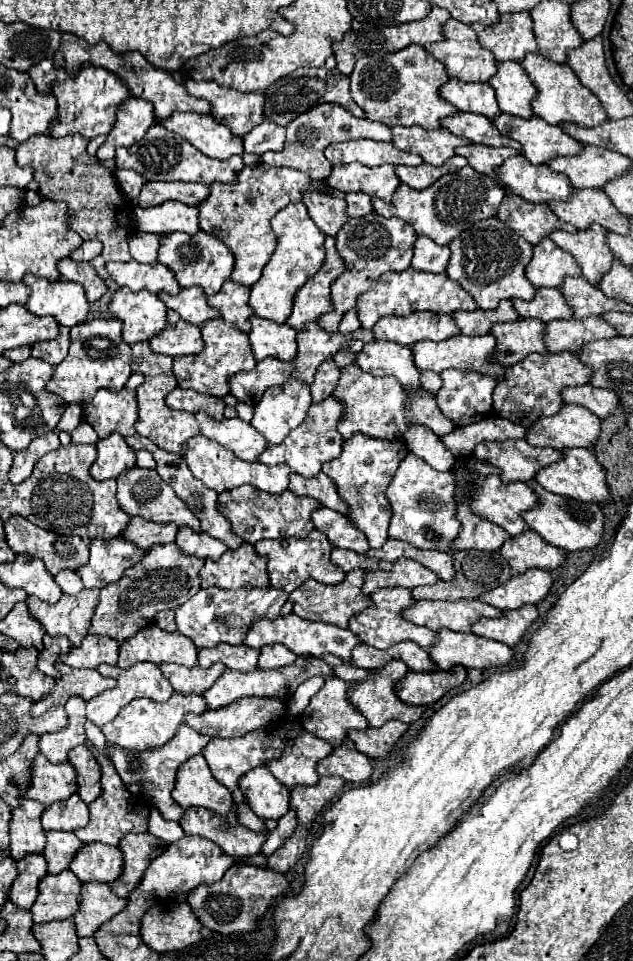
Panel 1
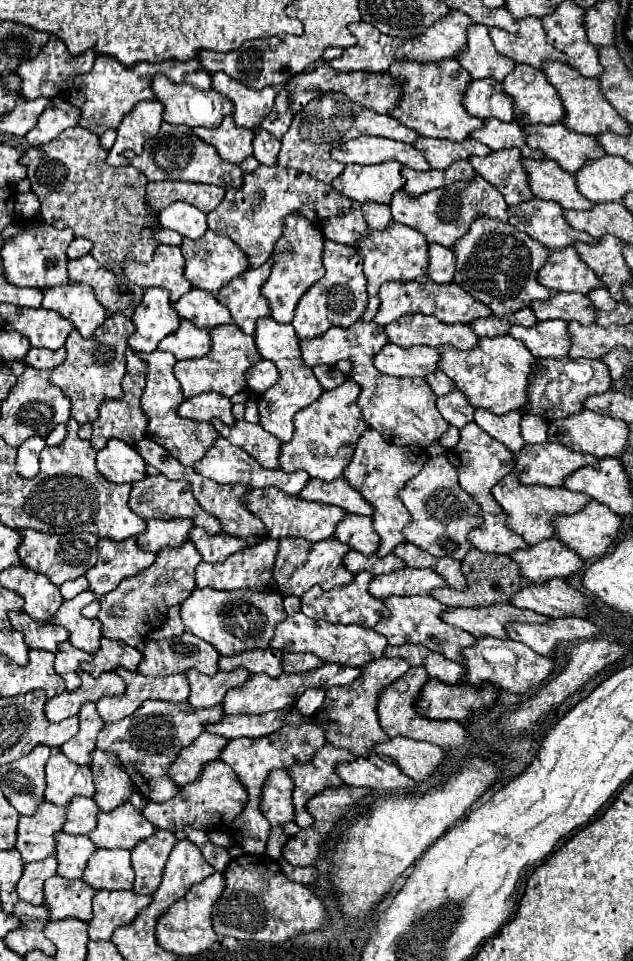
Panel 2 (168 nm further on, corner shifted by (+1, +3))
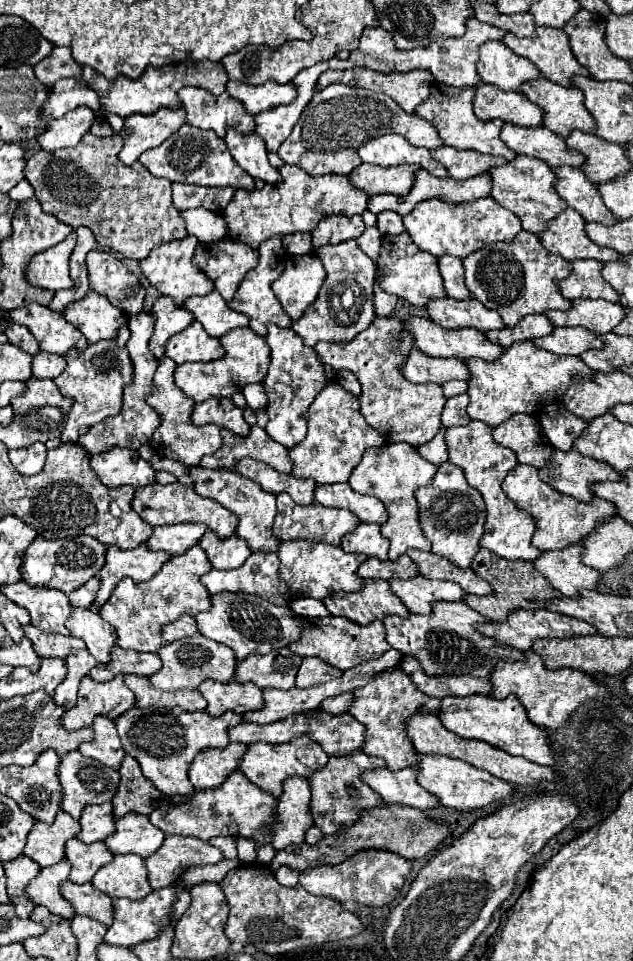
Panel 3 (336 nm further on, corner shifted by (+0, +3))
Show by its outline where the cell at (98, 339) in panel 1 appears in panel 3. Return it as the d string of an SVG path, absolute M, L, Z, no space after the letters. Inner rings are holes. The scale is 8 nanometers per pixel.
M121 327L121 329L119 329L119 337L115 337L115 341L99 341L99 343L93 343L93 345L89 345L89 347L85 349L85 353L77 353L75 349L69 351L65 371L63 371L59 377L53 379L55 385L59 387L61 395L75 401L75 405L71 407L71 413L69 413L69 421L67 421L67 425L65 425L65 429L63 429L63 435L61 435L61 441L63 441L63 443L69 443L69 441L75 443L77 437L79 437L79 433L77 433L79 427L85 427L85 425L91 427L91 425L95 425L95 423L99 423L99 421L103 421L103 419L107 419L107 417L111 417L111 415L117 415L117 413L121 411L123 387L129 385L131 379L133 379L133 363L131 363L131 359L129 359L127 347L125 347L127 339L129 339L129 327Z

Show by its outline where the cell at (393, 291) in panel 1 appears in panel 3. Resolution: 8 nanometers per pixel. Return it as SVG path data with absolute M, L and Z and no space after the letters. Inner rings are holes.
M451 297L433 299L427 305L427 313L443 329L473 327L483 333L493 329L505 329L499 313L487 309L483 303L475 299L467 299L467 301L457 301Z

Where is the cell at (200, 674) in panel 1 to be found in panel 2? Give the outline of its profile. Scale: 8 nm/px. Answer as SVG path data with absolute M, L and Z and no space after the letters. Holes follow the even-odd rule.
M188 669L184 675L190 683L188 703L194 709L202 709L202 707L220 705L224 693L230 687L240 687L250 673L246 673L246 669L232 669L228 673L218 671L214 677L206 677L204 673L198 673L196 669Z

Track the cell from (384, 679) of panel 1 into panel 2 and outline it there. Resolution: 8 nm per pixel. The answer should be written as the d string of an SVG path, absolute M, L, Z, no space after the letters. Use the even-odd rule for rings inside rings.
M410 667L398 681L386 685L386 689L382 689L380 697L378 697L378 719L380 719L380 727L388 733L388 737L396 737L396 735L404 735L416 741L428 741L440 747L460 747L460 745L468 745L472 739L468 737L468 733L462 729L462 725L458 725L456 721L436 721L436 719L428 719L416 713L414 709L414 701L418 697L420 687L428 681L428 675L424 673L422 667Z

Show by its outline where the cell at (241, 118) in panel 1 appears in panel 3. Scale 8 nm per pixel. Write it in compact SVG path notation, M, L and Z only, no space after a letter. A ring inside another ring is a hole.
M229 81L227 93L239 101L243 101L245 109L251 115L261 111L269 111L281 103L291 103L297 97L297 89L293 83L279 85L277 81L267 81L263 85L247 85L241 81Z

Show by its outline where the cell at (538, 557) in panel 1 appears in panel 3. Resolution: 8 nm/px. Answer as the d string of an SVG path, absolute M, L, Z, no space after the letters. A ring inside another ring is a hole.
M571 545L561 551L545 551L535 559L535 567L551 581L565 597L579 597L583 589L597 589L601 573L589 569L583 561L581 545Z

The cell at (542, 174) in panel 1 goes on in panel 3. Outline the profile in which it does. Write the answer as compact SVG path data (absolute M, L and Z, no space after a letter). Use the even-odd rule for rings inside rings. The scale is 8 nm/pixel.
M557 167L555 173L557 173L557 193L567 201L569 207L579 211L587 223L601 225L617 223L613 213L603 205L597 185L585 177L583 169Z

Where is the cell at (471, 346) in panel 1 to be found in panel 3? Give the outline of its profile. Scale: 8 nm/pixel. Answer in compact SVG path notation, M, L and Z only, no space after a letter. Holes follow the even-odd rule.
M521 341L505 349L505 353L493 361L465 361L471 371L469 381L469 397L471 403L467 407L467 413L471 419L483 421L491 427L501 425L515 413L527 413L537 415L547 403L559 399L575 377L581 377L583 381L593 381L595 371L589 369L579 357L559 357L549 351L543 351L535 347L531 341Z

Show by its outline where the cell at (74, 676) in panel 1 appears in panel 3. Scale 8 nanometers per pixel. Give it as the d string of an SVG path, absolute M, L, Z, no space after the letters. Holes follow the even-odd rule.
M123 675L107 683L97 683L91 677L83 677L79 685L77 705L65 711L61 723L65 729L75 731L81 727L91 727L97 715L109 715L111 719L117 719L133 705L135 705L135 695L131 693L131 689L125 687Z

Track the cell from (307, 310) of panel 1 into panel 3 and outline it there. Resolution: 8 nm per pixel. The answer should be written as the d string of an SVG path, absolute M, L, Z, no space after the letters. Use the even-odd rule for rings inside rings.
M353 239L339 245L325 245L317 251L317 257L321 257L323 261L327 279L315 303L307 307L305 315L299 321L293 321L293 331L303 339L307 347L315 347L319 341L329 343L351 341L375 319L373 307L373 283L377 277L375 261L369 259Z

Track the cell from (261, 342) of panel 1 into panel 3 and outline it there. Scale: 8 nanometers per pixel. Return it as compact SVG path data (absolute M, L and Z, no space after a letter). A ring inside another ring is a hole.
M267 325L267 343L271 347L271 365L269 373L263 381L265 393L269 397L267 415L269 423L265 431L271 439L281 443L283 447L291 449L295 443L301 443L307 433L307 409L313 403L313 399L325 389L327 379L323 377L323 363L319 361L319 355L307 345L303 345L303 339L295 335L293 329L283 329L277 325Z

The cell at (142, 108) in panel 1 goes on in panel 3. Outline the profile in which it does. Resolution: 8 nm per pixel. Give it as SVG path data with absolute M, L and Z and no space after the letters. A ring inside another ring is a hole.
M159 109L153 115L131 115L125 119L125 127L119 135L123 135L125 145L119 153L119 159L125 165L131 165L139 159L139 155L147 149L161 145L167 137L171 137L185 121L183 109Z

